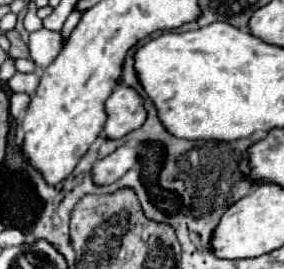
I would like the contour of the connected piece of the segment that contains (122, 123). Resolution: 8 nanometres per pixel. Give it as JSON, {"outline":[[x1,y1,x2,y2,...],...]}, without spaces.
{"outline":[[124,83,116,85,114,93,108,97,106,113,108,113,108,121,104,133,108,139,120,139,130,131,142,127,148,115,140,93]]}

